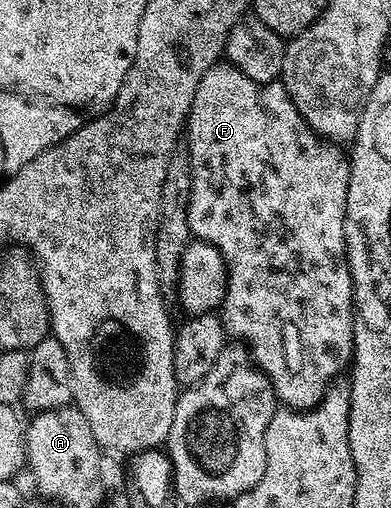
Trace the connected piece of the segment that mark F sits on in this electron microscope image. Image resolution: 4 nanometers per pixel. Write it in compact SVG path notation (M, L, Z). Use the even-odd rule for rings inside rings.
M219 63L213 65L208 71L204 71L204 79L200 79L200 87L196 87L196 95L192 99L192 107L190 115L186 119L184 126L184 145L190 151L190 166L192 167L192 195L188 203L188 223L190 224L190 232L199 241L207 241L212 247L216 247L216 251L220 251L220 255L226 264L226 294L220 306L220 316L222 319L222 327L225 330L227 338L233 339L235 342L241 343L248 350L251 361L257 365L263 375L270 381L270 387L274 391L275 398L287 409L315 409L321 402L322 396L326 394L335 379L341 378L343 374L351 368L354 359L354 284L352 283L352 275L350 268L346 262L346 204L348 203L348 187L350 186L350 158L341 149L339 144L331 143L318 136L313 129L307 127L300 115L300 111L296 107L296 103L292 103L292 99L288 95L286 86L278 81L270 81L266 85L261 85L258 81L248 79L248 75L244 75L238 70L235 65L229 63Z

